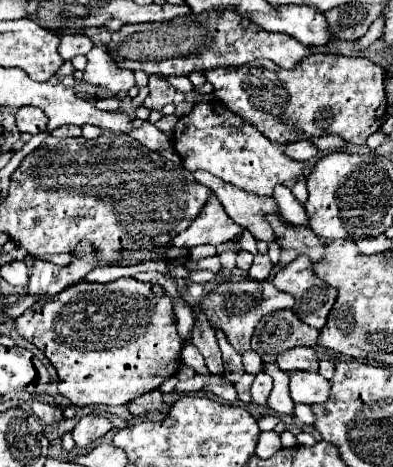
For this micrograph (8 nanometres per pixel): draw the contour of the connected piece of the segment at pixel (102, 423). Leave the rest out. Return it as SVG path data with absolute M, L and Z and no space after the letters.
M86 415L78 421L78 425L72 431L74 443L78 449L84 449L86 445L90 445L92 441L104 437L108 431L112 429L110 421L104 417L96 417L96 415Z

